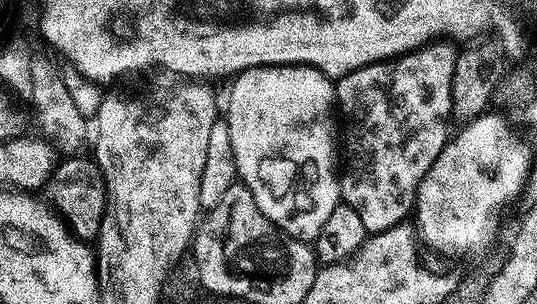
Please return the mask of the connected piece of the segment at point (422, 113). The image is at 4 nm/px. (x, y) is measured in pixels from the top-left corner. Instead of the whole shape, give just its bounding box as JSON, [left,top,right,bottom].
[334,39,456,234]

